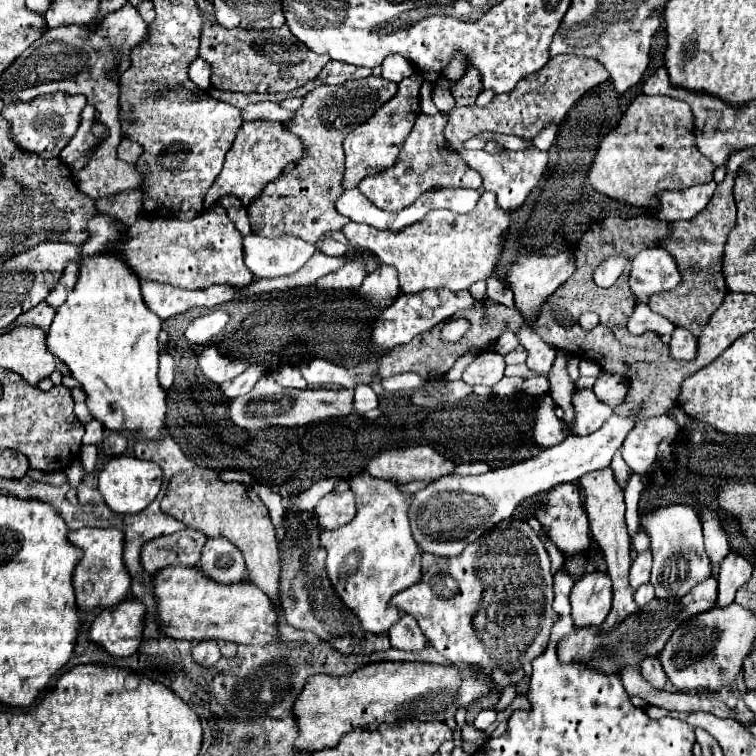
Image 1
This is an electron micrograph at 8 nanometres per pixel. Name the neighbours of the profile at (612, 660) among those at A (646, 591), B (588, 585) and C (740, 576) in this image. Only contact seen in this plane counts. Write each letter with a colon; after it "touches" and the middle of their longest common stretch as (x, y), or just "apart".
A: touches (647, 604)
B: touches (587, 627)
C: touches (717, 593)

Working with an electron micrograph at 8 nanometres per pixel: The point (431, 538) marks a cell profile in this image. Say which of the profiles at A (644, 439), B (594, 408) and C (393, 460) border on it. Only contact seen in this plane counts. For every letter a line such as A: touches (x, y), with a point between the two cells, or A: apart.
A: touches (626, 435)
B: touches (594, 431)
C: touches (441, 476)

